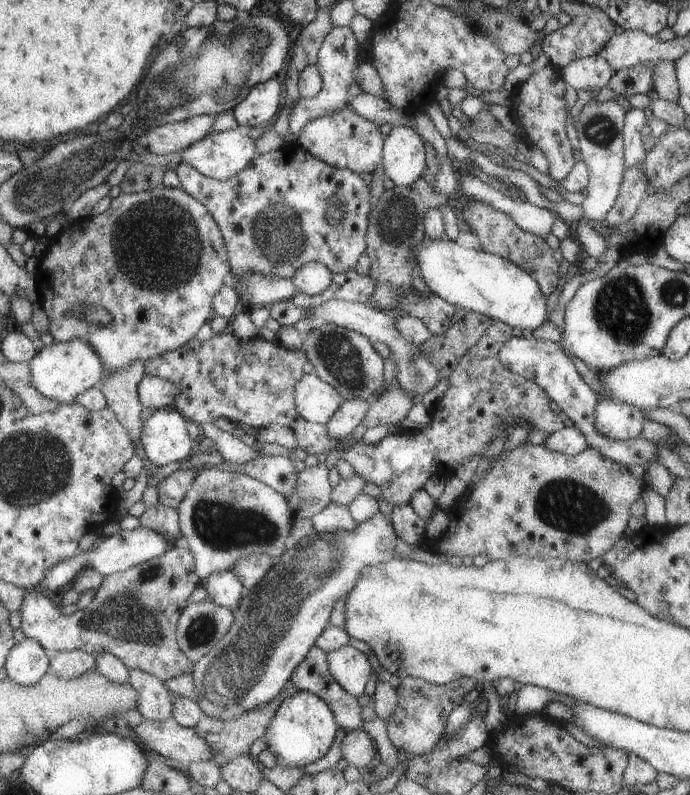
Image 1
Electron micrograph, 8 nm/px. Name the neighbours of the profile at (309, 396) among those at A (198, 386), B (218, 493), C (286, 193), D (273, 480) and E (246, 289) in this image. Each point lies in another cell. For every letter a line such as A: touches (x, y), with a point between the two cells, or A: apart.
A: touches (297, 407)
B: apart
C: apart
D: apart
E: apart

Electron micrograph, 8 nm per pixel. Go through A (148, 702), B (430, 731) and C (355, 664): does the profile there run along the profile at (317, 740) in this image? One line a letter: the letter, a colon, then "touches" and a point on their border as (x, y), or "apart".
A: apart
B: apart
C: apart

